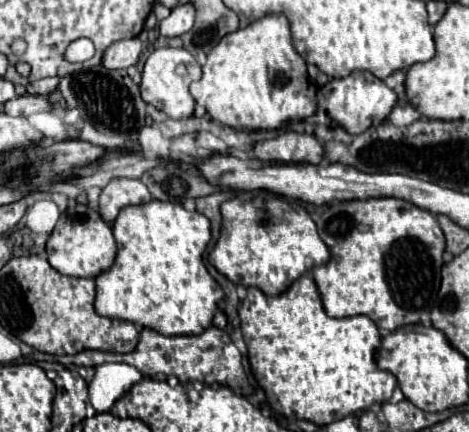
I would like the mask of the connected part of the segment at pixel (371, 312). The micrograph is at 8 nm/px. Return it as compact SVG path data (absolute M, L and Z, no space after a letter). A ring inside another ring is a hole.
M393 196L333 202L317 218L317 230L331 250L331 260L313 268L313 280L329 316L365 314L379 328L395 330L431 312L445 252L443 230L431 212Z

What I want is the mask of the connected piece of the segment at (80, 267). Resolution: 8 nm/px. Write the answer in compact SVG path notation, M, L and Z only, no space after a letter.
M83 204L65 210L47 240L47 260L57 272L65 276L95 278L113 264L115 254L117 254L117 244L111 226L105 220L101 220L97 210L91 210L89 206Z

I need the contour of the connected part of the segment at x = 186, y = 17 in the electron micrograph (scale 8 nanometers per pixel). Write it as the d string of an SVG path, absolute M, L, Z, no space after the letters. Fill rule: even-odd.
M191 4L175 6L171 10L171 14L159 24L159 32L161 32L161 36L167 36L167 38L183 36L185 32L189 32L193 28L193 18L195 18L195 10Z

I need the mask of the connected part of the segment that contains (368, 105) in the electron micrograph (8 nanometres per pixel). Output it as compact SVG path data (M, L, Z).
M351 72L345 78L339 80L329 80L321 90L319 90L319 102L325 106L327 114L333 118L335 124L343 126L351 134L365 132L375 120L383 122L389 112L393 110L397 102L397 94L385 86L383 80L373 76L371 72Z

